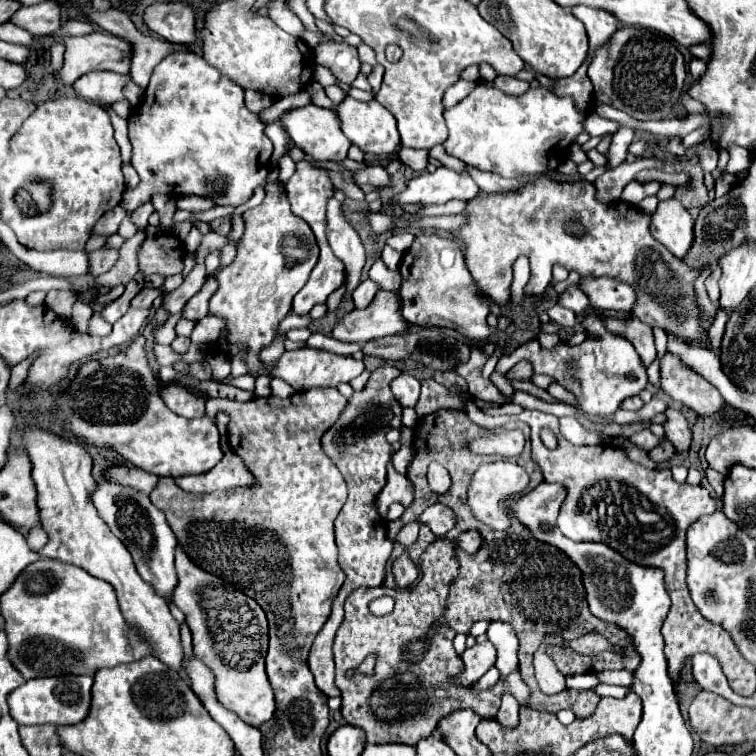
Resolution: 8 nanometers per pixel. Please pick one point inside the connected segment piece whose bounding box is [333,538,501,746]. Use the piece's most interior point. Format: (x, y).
(395, 704)

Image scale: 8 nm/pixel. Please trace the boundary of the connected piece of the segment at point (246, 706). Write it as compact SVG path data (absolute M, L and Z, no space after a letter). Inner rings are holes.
M177 548L175 554L175 572L177 572L177 586L173 592L173 602L183 610L185 620L193 632L193 650L197 658L201 658L213 672L215 672L215 692L219 702L233 710L241 720L251 726L261 726L269 720L275 712L275 698L273 688L265 674L265 654L267 654L267 618L263 608L249 596L245 596L235 586L223 582L221 578L201 570L199 566L191 564L189 556ZM233 660L239 660L239 670L231 666Z

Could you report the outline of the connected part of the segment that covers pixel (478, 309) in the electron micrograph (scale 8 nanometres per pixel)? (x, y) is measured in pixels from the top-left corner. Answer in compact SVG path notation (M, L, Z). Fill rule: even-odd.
M437 234L415 236L411 248L403 252L399 272L403 278L399 290L403 298L403 316L409 324L453 328L479 342L489 338L491 330L487 326L487 314L491 300L479 292L455 238L443 238Z

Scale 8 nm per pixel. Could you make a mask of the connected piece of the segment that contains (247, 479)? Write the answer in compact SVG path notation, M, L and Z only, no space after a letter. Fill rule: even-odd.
M227 450L223 460L215 464L209 472L203 474L189 474L175 478L175 484L187 492L215 492L215 490L231 490L241 486L253 486L255 478L243 464L243 460Z

